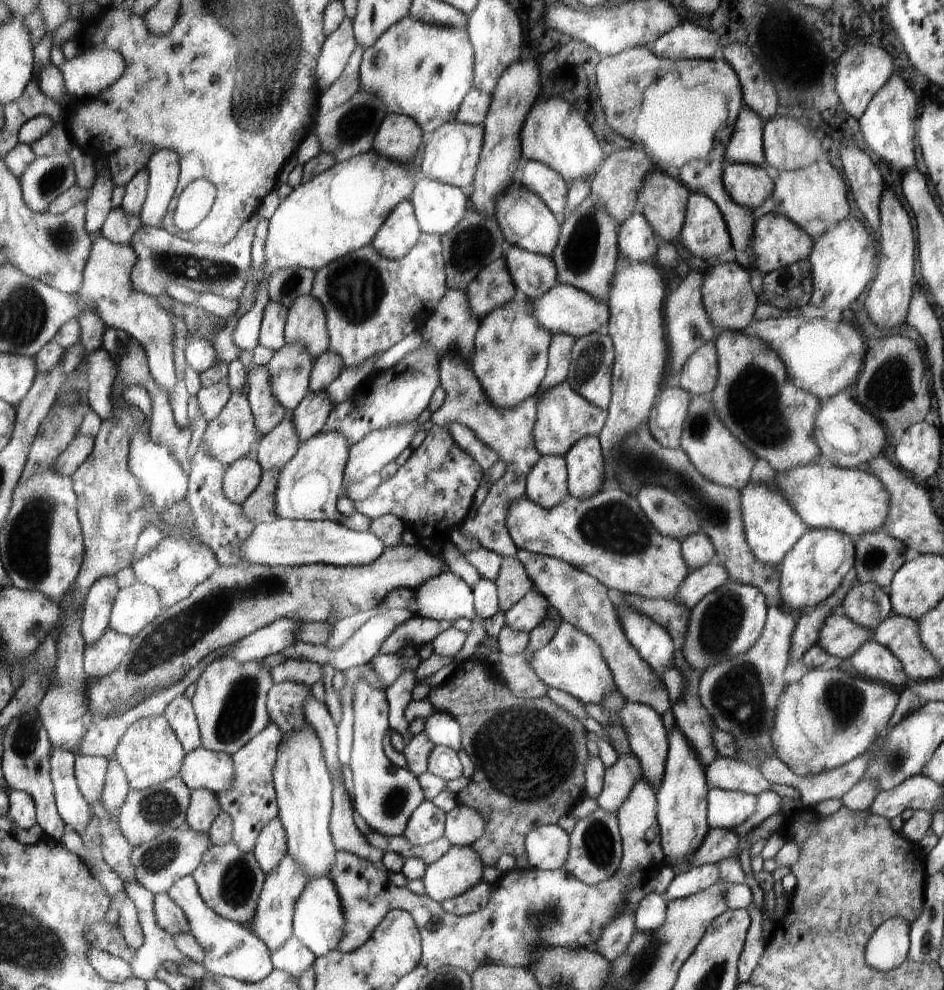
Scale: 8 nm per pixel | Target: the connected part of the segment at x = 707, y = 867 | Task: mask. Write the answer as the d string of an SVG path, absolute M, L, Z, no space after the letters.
M704 863L694 866L692 870L675 875L670 888L667 891L667 897L670 901L674 899L690 896L716 884L721 878L719 873L719 864Z

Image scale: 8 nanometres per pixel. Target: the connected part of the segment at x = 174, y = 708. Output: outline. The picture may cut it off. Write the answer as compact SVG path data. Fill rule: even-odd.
M187 694L175 698L168 705L165 715L181 737L187 753L204 747L203 732L195 704Z

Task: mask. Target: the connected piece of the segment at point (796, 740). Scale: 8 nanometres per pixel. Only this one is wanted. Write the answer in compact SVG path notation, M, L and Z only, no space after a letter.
M813 668L797 682L786 686L778 698L774 726L770 733L771 745L775 755L786 766L800 776L820 775L823 772L841 767L858 755L864 754L873 742L878 740L882 730L886 730L894 708L899 704L896 690L884 682L872 679L850 678L848 669Z

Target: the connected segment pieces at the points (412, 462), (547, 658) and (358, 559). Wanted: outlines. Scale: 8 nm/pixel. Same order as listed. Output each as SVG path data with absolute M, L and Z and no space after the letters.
M433 425L426 431L426 438L412 450L405 464L386 481L381 481L376 492L354 503L359 513L377 519L388 513L399 518L406 528L415 532L418 540L448 542L452 531L460 528L471 510L473 498L485 476L476 459L461 449L445 427Z
M566 621L561 622L550 642L541 650L536 651L533 658L526 663L535 670L550 689L557 688L567 692L585 705L598 705L605 697L617 690L602 647L591 639L591 636Z
M277 517L269 523L258 523L252 535L242 544L246 564L269 567L287 567L311 564L334 566L368 566L386 551L385 543L369 530L365 533L346 528L329 520L283 519Z

